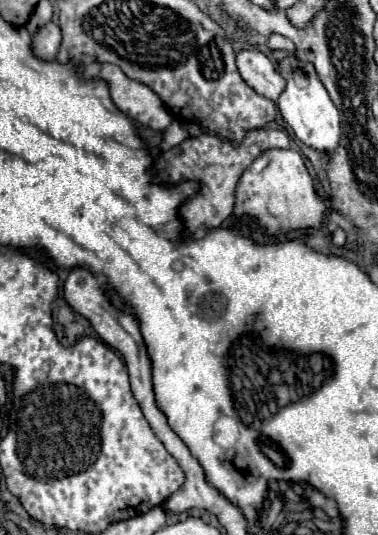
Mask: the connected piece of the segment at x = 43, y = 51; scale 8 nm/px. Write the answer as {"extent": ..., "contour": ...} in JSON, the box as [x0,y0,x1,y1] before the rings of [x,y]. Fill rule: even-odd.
{"extent":[34,21,62,59],"contour":[[[48,21],[36,35],[34,35],[34,53],[40,57],[40,59],[54,59],[58,49],[60,49],[60,43],[62,43],[62,31],[56,23]]]}

